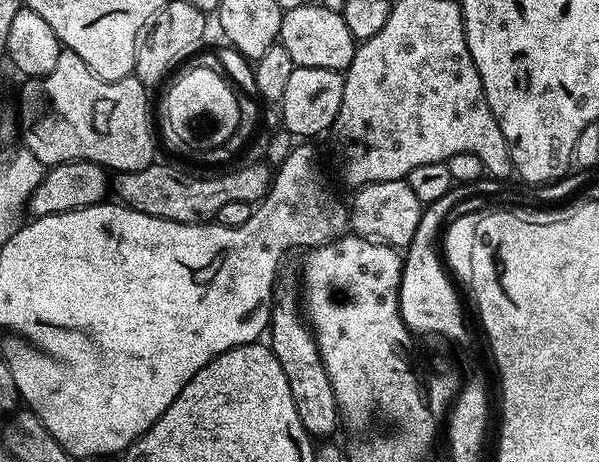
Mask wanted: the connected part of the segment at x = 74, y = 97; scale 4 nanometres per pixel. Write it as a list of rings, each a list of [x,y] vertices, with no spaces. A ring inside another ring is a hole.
[[[63,48],[60,49],[57,56],[57,64],[53,64],[53,72],[49,72],[40,78],[27,78],[24,83],[24,86],[19,90],[19,130],[23,133],[22,145],[29,152],[33,152],[33,156],[37,156],[37,160],[41,160],[44,167],[50,168],[62,162],[72,162],[73,160],[85,160],[86,162],[95,162],[111,172],[122,172],[124,170],[140,170],[156,161],[155,122],[151,119],[151,102],[147,99],[149,90],[148,87],[141,84],[139,78],[132,76],[130,78],[122,78],[116,82],[106,82],[98,78],[88,68],[85,60],[81,60],[81,56],[77,56],[77,52]]]

